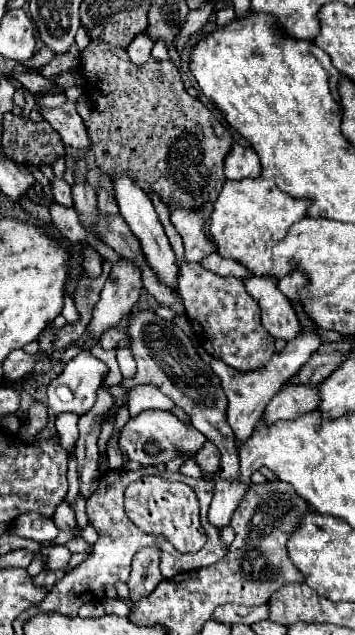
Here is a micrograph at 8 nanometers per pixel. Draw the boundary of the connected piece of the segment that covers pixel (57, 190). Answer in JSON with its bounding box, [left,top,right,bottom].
[51,178,73,206]

